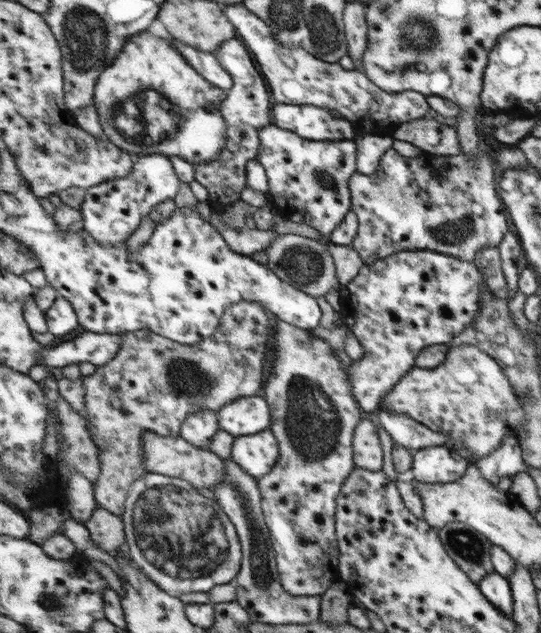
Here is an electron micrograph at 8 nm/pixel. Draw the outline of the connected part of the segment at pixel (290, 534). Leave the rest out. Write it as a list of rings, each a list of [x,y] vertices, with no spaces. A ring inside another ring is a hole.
[[[277,320],[275,323],[275,355],[271,361],[271,376],[267,379],[267,387],[264,388],[264,399],[269,402],[270,412],[273,415],[271,423],[271,432],[279,444],[279,456],[277,462],[271,468],[269,474],[257,479],[259,489],[261,489],[262,512],[265,514],[265,524],[268,526],[274,546],[274,552],[277,556],[278,572],[281,574],[282,584],[288,593],[296,597],[322,595],[329,586],[339,582],[339,564],[340,551],[338,550],[336,531],[335,531],[335,514],[336,514],[336,497],[340,492],[347,476],[353,470],[353,430],[358,426],[357,422],[361,420],[361,408],[357,404],[357,397],[354,395],[354,387],[350,383],[349,372],[343,370],[339,358],[335,356],[335,351],[325,339],[315,338],[311,330],[301,330],[295,325]]]

